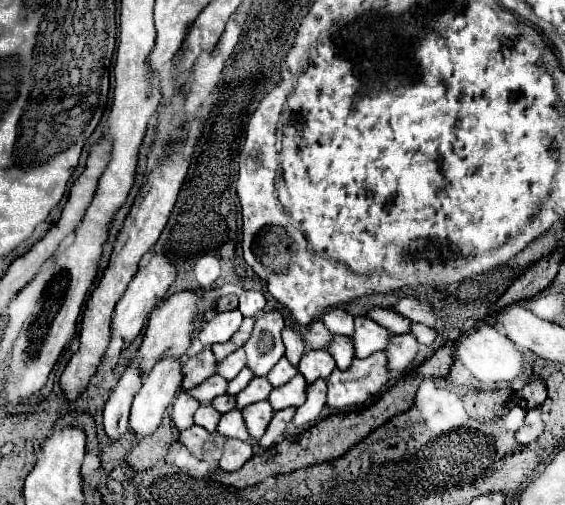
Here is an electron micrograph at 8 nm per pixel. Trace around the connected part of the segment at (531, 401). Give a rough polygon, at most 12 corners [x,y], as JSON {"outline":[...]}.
{"outline":[[543,381],[515,391],[515,403],[533,409],[547,399]]}

